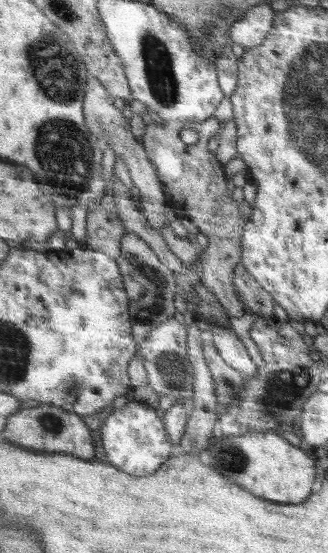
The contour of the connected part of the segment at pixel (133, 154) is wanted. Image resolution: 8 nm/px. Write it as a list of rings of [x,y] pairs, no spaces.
[[[91,76],[87,79],[82,105],[85,125],[89,129],[89,134],[97,139],[97,143],[98,141],[103,141],[105,147],[114,151],[115,158],[123,159],[123,163],[127,165],[127,171],[129,171],[132,182],[139,189],[138,204],[140,208],[144,210],[146,219],[152,226],[152,229],[157,230],[157,233],[161,233],[161,228],[163,228],[161,225],[166,221],[164,215],[166,197],[158,179],[156,167],[149,159],[144,146],[139,141],[136,141],[135,135],[130,131],[129,121],[125,119],[123,112],[113,105],[112,97],[97,78]]]

